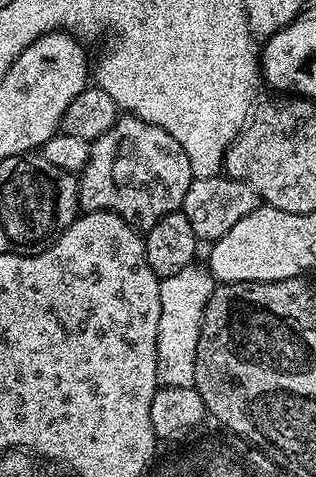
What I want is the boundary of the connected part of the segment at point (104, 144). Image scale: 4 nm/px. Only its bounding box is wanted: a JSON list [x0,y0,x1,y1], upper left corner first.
[78,116,191,232]

